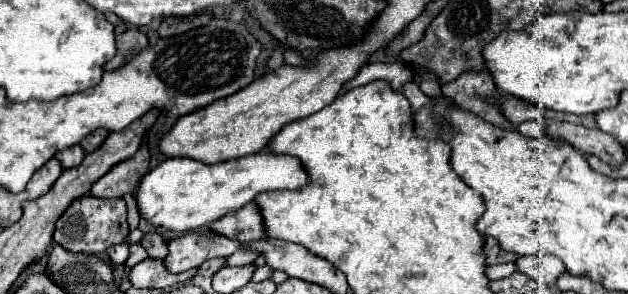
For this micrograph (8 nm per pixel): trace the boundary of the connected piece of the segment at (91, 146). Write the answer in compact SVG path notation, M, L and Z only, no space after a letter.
M95 130L93 134L85 136L85 138L79 142L79 146L89 154L89 152L97 150L97 148L105 142L105 138L107 138L107 136L109 136L109 132L107 132L107 130Z

